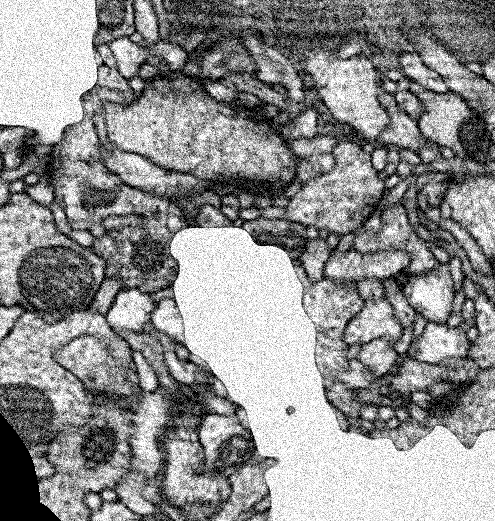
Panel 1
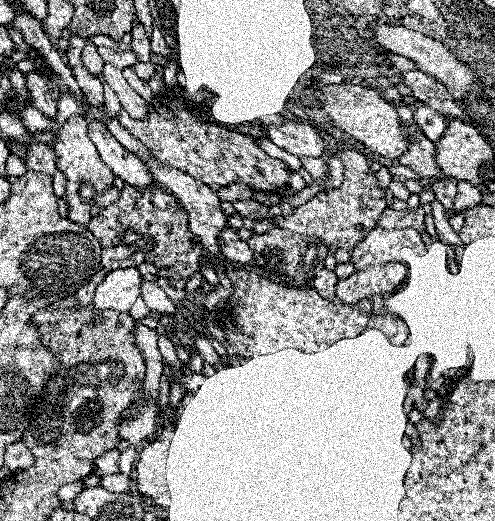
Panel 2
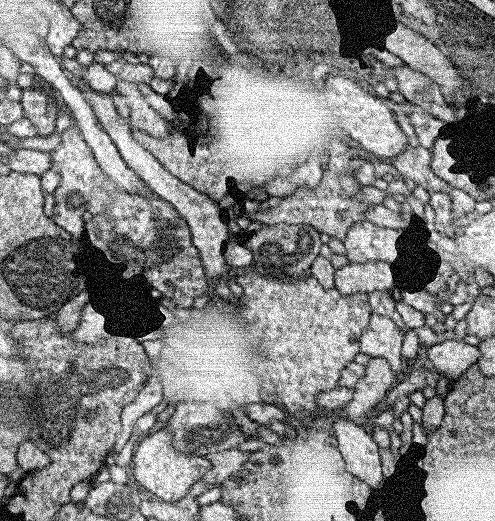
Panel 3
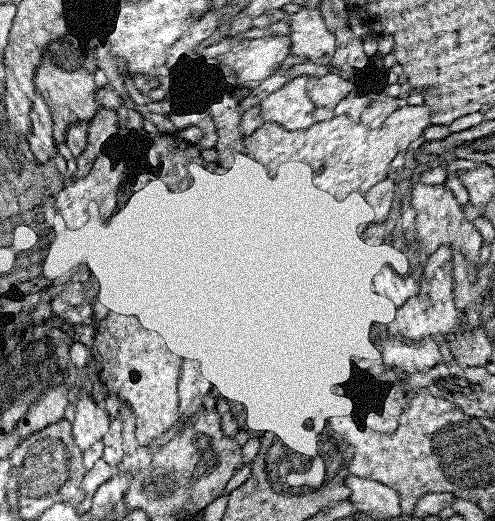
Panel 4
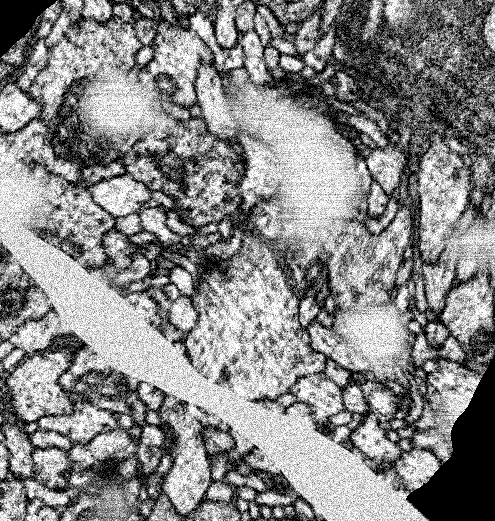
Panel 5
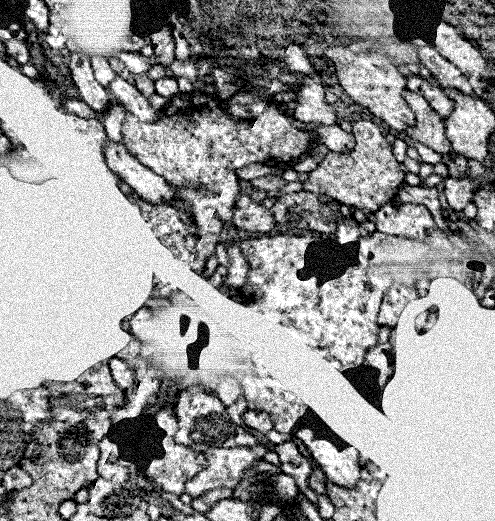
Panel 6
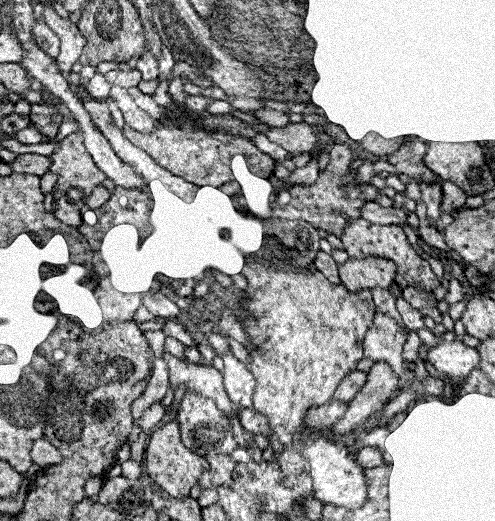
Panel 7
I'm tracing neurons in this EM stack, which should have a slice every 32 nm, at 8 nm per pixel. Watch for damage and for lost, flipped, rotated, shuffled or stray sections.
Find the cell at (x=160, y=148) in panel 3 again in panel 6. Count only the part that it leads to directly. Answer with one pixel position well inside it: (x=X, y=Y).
(x=200, y=145)

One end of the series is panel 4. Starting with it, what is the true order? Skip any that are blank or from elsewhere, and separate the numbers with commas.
4, 1, 6, 5, 2, 7, 3

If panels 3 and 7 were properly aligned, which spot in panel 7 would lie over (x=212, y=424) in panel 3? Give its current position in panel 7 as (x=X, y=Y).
(x=211, y=424)

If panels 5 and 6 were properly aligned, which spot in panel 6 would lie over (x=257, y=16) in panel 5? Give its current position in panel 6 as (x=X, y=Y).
(x=112, y=62)

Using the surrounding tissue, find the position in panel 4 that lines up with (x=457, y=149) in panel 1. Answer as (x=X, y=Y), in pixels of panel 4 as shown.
(x=92, y=67)

